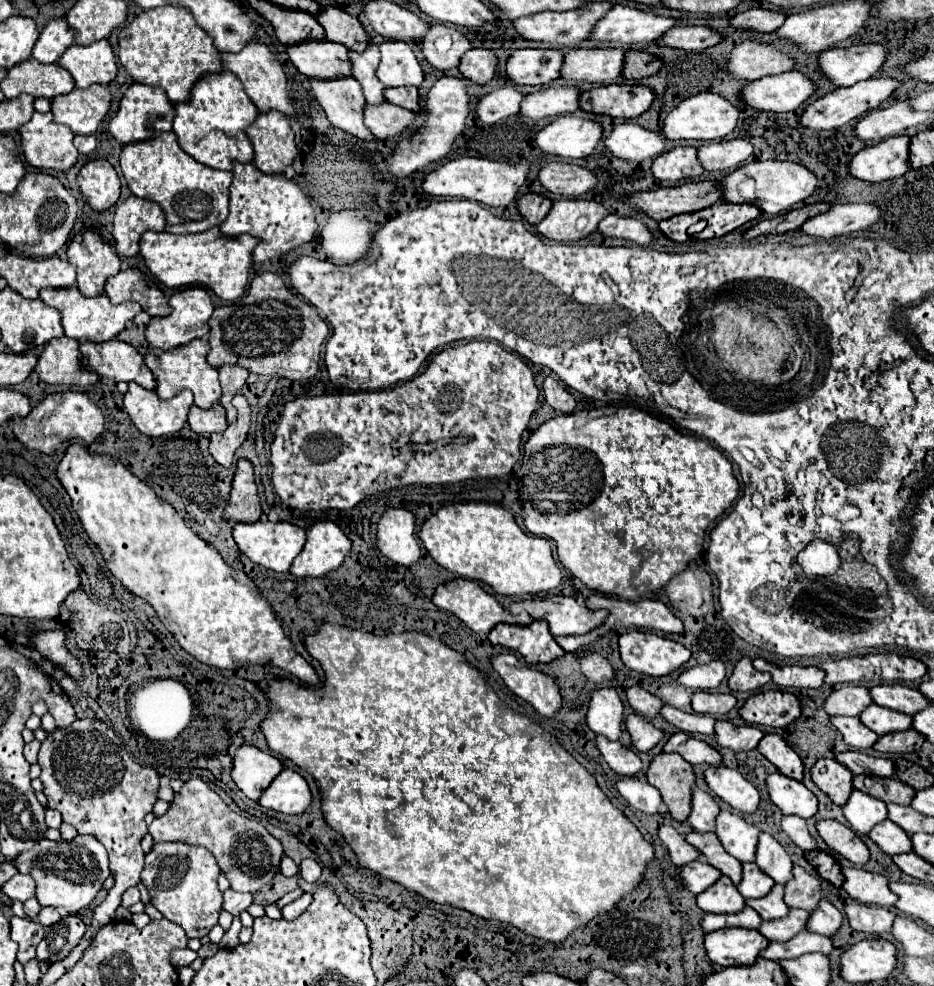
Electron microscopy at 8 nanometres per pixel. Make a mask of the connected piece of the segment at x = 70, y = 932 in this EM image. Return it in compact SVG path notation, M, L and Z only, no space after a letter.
M64 916L54 926L46 928L46 936L36 948L38 960L62 960L68 952L80 942L82 934L86 932L86 924L80 916Z

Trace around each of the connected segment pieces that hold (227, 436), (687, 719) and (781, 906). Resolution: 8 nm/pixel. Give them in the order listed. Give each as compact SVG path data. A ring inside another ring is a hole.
M236 394L232 404L238 410L238 420L234 424L228 424L228 428L222 434L212 434L210 436L210 454L222 466L232 464L234 452L246 440L248 428L250 428L250 406L248 406L246 398L242 394Z
M664 706L662 716L682 732L688 732L688 734L714 734L716 720L710 718L710 716L686 714L686 712L682 712L678 708L672 708L672 706Z
M776 884L772 888L772 892L766 894L764 898L746 900L746 904L752 906L754 910L758 910L762 920L780 920L780 918L786 918L790 912L790 908L784 902L784 886L782 884Z

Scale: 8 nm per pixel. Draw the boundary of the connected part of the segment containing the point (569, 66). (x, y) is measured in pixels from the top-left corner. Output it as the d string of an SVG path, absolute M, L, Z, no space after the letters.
M576 48L564 54L562 78L608 84L622 74L624 48Z

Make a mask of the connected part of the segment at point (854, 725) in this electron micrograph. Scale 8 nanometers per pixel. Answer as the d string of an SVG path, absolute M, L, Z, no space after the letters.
M834 716L832 722L834 722L834 726L842 732L844 742L846 742L848 746L852 746L854 750L868 750L868 748L872 748L872 746L876 744L876 740L878 740L878 736L876 736L870 728L866 728L866 726L860 722L860 718Z

